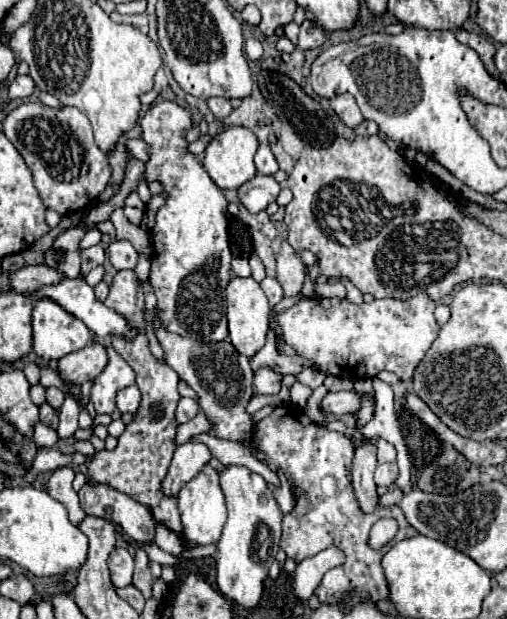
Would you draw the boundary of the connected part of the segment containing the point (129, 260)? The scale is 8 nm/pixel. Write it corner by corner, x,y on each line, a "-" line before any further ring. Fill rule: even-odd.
112,241
108,247
108,259
114,269
134,269
138,263
138,253
128,241

